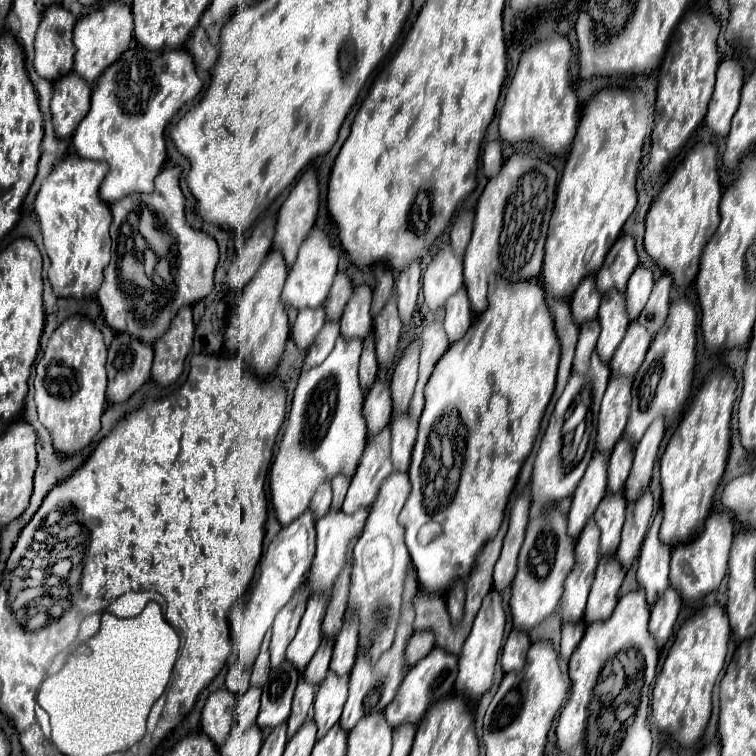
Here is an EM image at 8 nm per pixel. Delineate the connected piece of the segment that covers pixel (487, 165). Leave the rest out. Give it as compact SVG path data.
M487 142L487 144L483 146L483 156L481 156L481 160L483 160L483 174L485 174L487 178L495 176L495 174L501 170L501 166L503 166L501 146L499 146L497 142Z

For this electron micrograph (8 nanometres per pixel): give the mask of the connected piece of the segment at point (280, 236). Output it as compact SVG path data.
M307 170L293 186L287 200L283 202L273 238L273 248L281 246L281 252L289 268L297 258L299 246L303 244L303 240L307 238L309 230L315 224L317 206L319 206L317 176L313 170Z

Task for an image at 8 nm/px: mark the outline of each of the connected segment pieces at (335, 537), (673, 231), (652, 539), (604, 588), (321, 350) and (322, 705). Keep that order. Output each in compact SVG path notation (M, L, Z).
M359 508L355 514L345 514L345 512L327 512L325 516L321 516L315 524L317 530L317 552L315 552L315 560L311 564L309 570L309 590L313 592L325 592L331 594L331 588L345 564L345 552L347 552L347 544L351 538L361 536L365 520L367 520L367 510Z
M713 144L695 146L691 154L673 170L667 184L653 200L645 218L645 250L651 260L673 276L681 288L695 280L699 256L719 226L721 184L717 174L717 148Z
M659 510L639 552L639 564L637 564L637 582L647 592L647 602L655 604L655 600L669 588L669 558L671 558L671 546L665 546L659 540L659 524L661 524L663 512Z
M603 556L599 560L595 582L591 586L591 594L589 594L585 618L583 618L587 624L595 620L607 620L613 614L623 578L625 578L625 570L621 568L615 556Z
M327 322L323 326L323 330L319 332L319 336L315 338L313 346L309 348L307 352L307 358L303 362L303 370L309 370L309 368L315 368L317 364L321 364L321 360L325 360L329 356L329 352L333 350L333 344L339 336L339 322Z
M329 670L329 676L319 684L317 694L315 694L315 724L317 724L317 736L323 736L329 732L333 724L339 722L343 704L347 700L347 688L349 688L349 678L341 678L335 672Z

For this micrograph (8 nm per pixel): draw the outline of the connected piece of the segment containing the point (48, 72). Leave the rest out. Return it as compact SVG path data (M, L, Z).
M49 6L35 34L35 70L41 78L57 80L73 68L73 26L77 18L63 6Z

